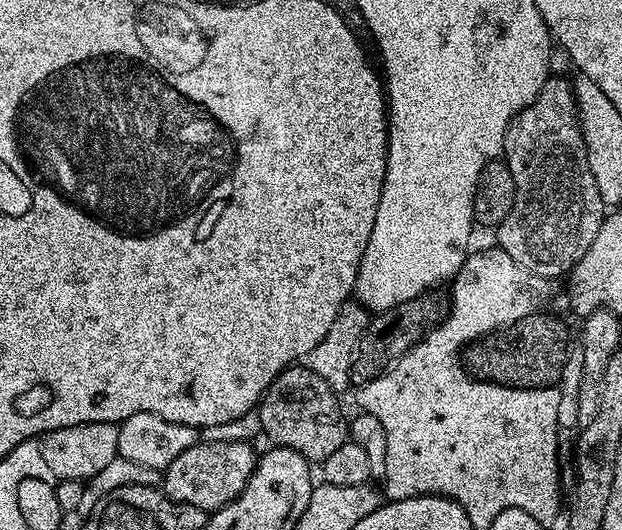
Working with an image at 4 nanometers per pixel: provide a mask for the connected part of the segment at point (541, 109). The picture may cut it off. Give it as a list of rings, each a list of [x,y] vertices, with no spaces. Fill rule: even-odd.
[[[553,74],[542,85],[532,104],[512,118],[504,138],[503,158],[514,177],[516,200],[508,216],[500,222],[499,250],[505,251],[525,272],[536,277],[552,271],[548,263],[564,263],[571,272],[576,263],[582,261],[590,245],[594,245],[594,237],[598,237],[598,229],[604,224],[606,205],[598,193],[594,173],[590,173],[588,150],[580,128],[580,110],[576,107],[576,92],[569,80],[567,83],[562,76]]]

